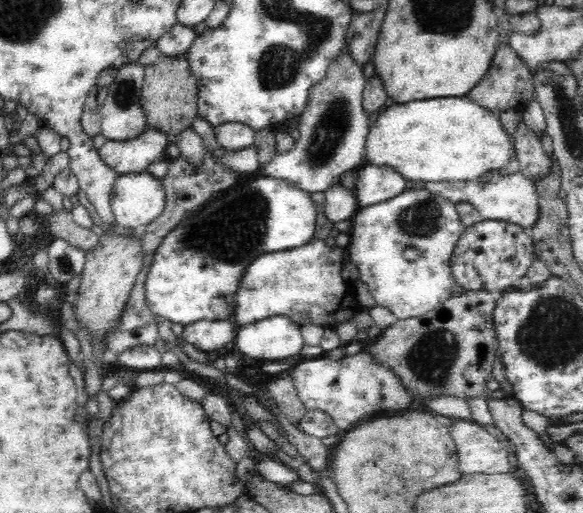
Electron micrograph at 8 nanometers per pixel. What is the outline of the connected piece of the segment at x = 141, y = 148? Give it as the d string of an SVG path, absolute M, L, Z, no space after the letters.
M147 128L142 135L127 142L108 140L97 150L102 162L118 175L140 173L156 161L164 160L165 149L171 143L168 134Z

